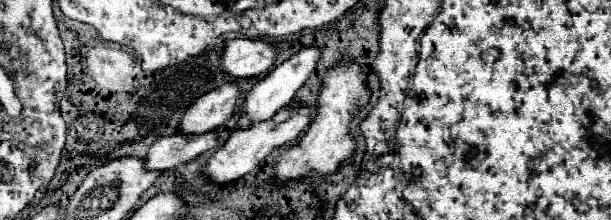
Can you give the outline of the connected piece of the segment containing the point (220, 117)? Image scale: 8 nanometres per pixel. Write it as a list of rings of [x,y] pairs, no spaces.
[[[223,84],[203,96],[199,96],[183,114],[177,132],[181,134],[205,134],[227,122],[237,106],[239,90],[235,84]]]

